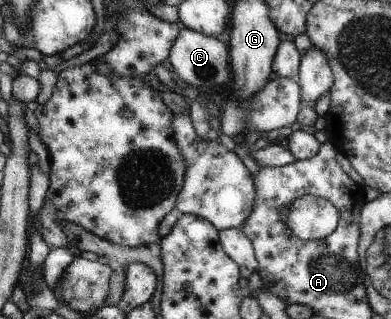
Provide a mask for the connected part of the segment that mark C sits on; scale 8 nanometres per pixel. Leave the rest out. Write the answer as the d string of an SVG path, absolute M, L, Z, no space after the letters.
M181 27L179 38L169 54L169 63L174 67L179 77L200 91L215 89L215 85L221 85L229 77L229 52L225 43L221 43L219 38L207 37L201 32Z

